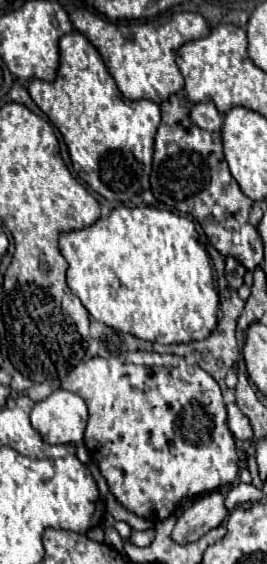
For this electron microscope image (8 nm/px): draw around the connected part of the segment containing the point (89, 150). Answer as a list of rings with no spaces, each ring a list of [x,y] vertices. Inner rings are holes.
[[[71,31],[59,39],[59,55],[61,55],[61,61],[59,61],[55,81],[45,83],[41,79],[31,79],[27,87],[29,95],[37,103],[37,107],[51,119],[51,123],[61,131],[63,141],[67,143],[75,173],[105,199],[127,203],[131,201],[131,197],[149,189],[153,141],[161,121],[159,105],[147,99],[141,99],[141,101],[125,99],[119,93],[113,77],[105,69],[105,63],[99,51],[79,31]]]

